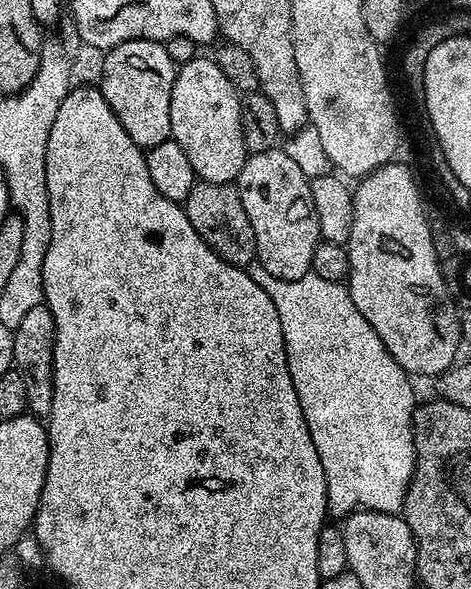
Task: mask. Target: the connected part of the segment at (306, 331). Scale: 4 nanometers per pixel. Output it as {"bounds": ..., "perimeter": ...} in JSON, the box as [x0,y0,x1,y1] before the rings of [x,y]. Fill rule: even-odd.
{"bounds":[246,261,417,516],"perimeter":[[[254,261],[246,267],[246,272],[265,292],[269,292],[269,300],[273,300],[273,308],[277,308],[277,316],[281,316],[281,332],[289,364],[289,376],[293,376],[293,388],[297,388],[297,400],[301,400],[301,412],[305,416],[305,424],[309,428],[309,436],[313,436],[313,448],[317,448],[317,456],[321,456],[321,468],[325,468],[325,484],[327,485],[327,509],[332,515],[346,516],[357,510],[376,510],[382,514],[399,514],[403,508],[403,501],[407,495],[407,486],[415,474],[415,433],[411,427],[411,417],[415,414],[417,399],[415,390],[411,387],[412,375],[393,360],[389,348],[373,332],[373,324],[357,312],[357,304],[353,304],[350,289],[344,283],[333,280],[321,280],[321,276],[309,273],[304,278],[297,280],[281,280],[273,276],[273,272],[265,272],[259,261]]]}

